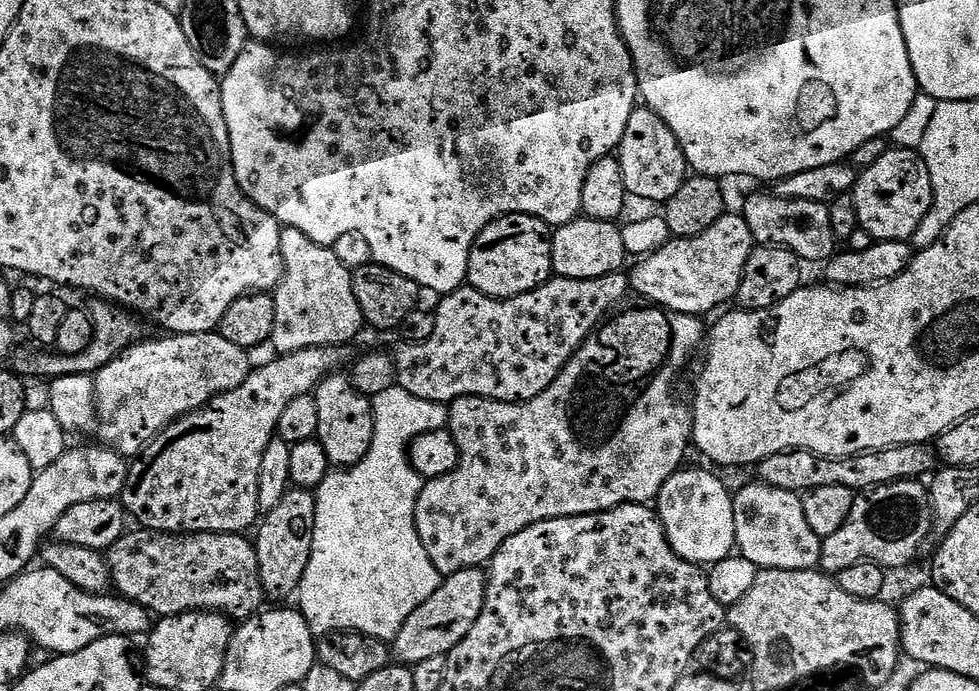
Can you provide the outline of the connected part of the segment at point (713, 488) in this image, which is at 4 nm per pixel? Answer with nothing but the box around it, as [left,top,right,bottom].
[658,468,736,566]

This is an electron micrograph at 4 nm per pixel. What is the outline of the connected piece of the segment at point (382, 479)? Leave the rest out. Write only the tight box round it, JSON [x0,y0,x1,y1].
[298,386,449,641]

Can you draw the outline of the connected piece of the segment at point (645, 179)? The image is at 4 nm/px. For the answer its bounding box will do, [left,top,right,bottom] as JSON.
[618,106,690,206]

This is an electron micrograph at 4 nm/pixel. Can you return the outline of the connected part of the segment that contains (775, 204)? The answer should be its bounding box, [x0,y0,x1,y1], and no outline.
[742,194,838,262]

